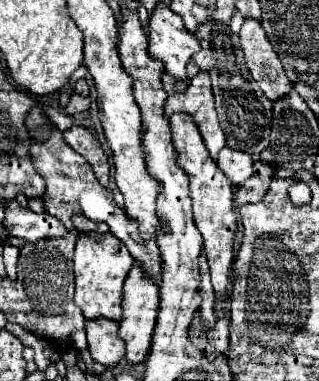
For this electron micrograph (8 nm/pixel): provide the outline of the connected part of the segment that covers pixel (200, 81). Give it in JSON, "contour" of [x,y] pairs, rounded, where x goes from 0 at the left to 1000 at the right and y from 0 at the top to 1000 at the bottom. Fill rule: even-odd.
{"contour":[[[630,186],[624,197],[611,197],[592,213],[592,228],[580,244],[542,249],[524,260],[517,307],[530,312],[542,297],[586,297],[605,307],[605,318],[624,328],[649,396],[661,402],[661,417],[674,423],[680,402],[705,386],[705,349],[680,318],[661,207],[649,186]]]}

